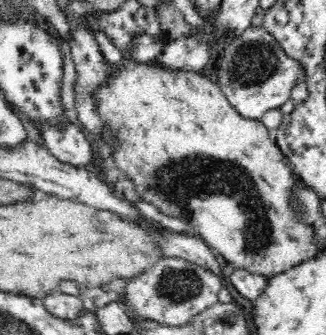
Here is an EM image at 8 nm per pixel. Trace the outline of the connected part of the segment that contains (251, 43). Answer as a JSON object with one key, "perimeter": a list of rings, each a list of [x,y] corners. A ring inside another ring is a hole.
{"perimeter":[[[268,26],[247,27],[238,37],[226,40],[221,56],[213,64],[214,74],[234,108],[246,118],[259,119],[268,110],[280,108],[290,101],[290,93],[298,81],[308,81],[308,69],[296,57],[286,54]]]}

